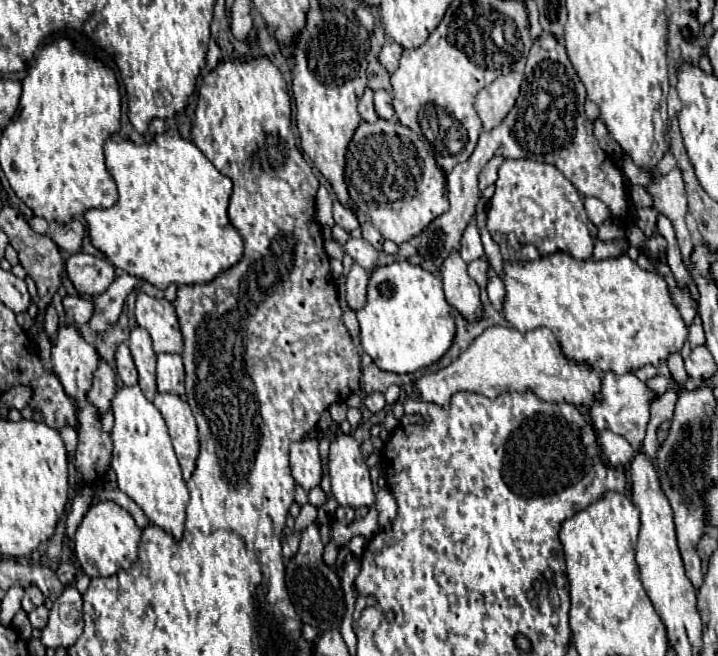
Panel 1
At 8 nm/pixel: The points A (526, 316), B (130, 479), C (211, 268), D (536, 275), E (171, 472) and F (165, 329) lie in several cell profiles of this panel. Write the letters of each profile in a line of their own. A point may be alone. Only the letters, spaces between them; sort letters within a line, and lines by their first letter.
A D
B E
C
F

